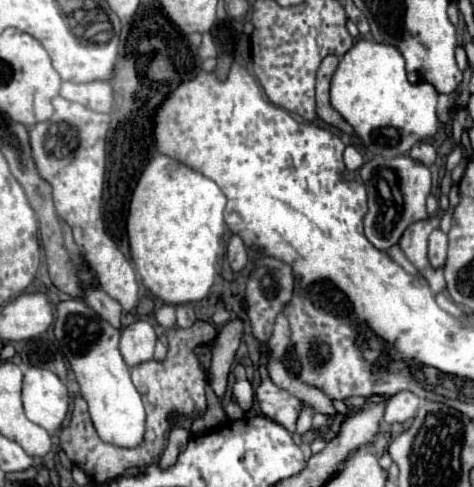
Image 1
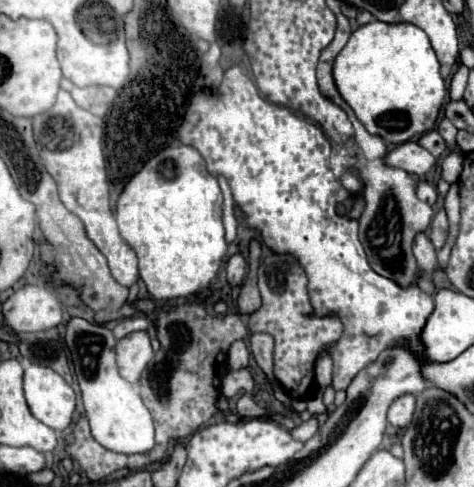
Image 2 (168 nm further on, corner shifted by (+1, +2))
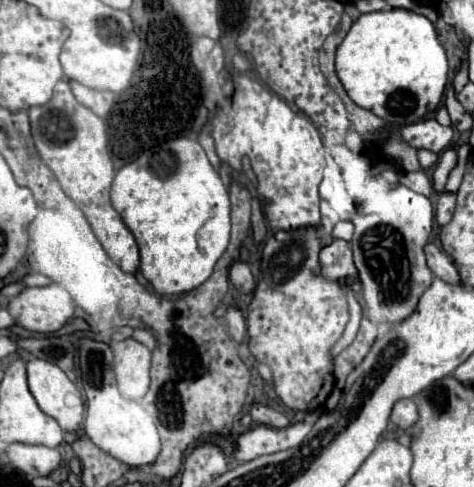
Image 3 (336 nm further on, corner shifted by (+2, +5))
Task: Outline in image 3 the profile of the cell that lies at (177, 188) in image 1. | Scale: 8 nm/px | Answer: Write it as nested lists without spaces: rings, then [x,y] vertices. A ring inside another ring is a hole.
[[[177,137],[167,141],[123,165],[111,185],[111,203],[135,235],[141,253],[141,275],[159,295],[179,295],[199,287],[213,273],[215,263],[229,245],[231,203],[227,187],[209,163],[203,147],[191,137]]]

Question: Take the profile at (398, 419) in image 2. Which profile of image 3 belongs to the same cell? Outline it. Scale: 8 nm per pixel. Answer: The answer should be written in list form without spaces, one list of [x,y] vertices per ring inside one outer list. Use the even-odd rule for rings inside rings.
[[[401,399],[397,401],[397,405],[393,407],[393,413],[391,413],[391,421],[399,427],[399,429],[409,429],[415,425],[417,421],[417,405],[413,399]]]

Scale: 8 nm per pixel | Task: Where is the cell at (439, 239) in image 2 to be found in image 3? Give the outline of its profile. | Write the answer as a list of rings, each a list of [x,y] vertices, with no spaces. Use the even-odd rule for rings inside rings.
[[[441,193],[439,197],[439,203],[437,203],[437,213],[435,213],[435,219],[439,225],[447,225],[453,217],[453,211],[455,211],[455,199],[457,195],[455,193]]]

